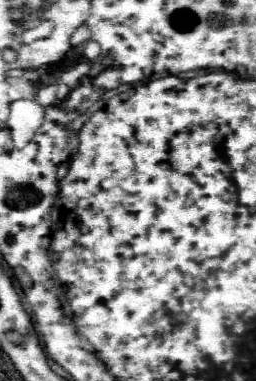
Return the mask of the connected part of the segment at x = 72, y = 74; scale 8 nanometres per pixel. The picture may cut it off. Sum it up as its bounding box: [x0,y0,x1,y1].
[59,60,91,88]

